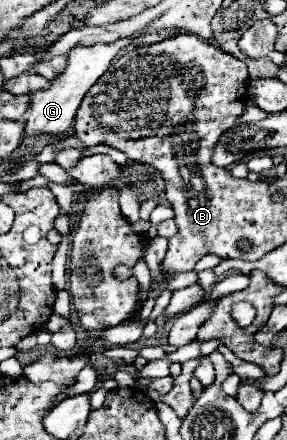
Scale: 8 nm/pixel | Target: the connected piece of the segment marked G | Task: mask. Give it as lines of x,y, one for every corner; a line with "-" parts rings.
134,34
130,38
118,38
112,44
92,44
92,46
74,46
68,52
68,66
66,70
50,80
50,88
48,90
38,90
32,94
32,106
28,110
28,120
26,120
26,136
34,136
34,134
64,134
76,116
76,110
82,102
82,98
86,96
86,92
92,88
92,84
96,84
96,80
108,72
112,60
116,58
116,54
126,48
134,38
138,38
140,34

